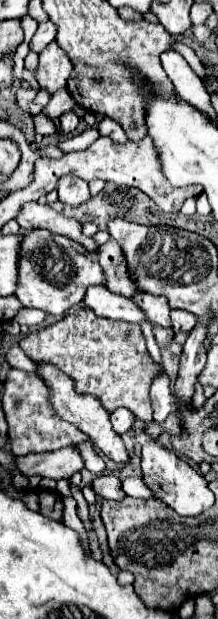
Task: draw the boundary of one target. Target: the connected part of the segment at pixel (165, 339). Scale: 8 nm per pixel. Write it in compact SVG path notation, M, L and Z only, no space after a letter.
M149 322L149 324L151 324L151 328L153 328L153 334L155 334L155 340L157 340L159 348L169 346L169 344L171 344L171 340L175 338L173 328L163 328L163 326L157 326L157 324L153 324L153 322Z

